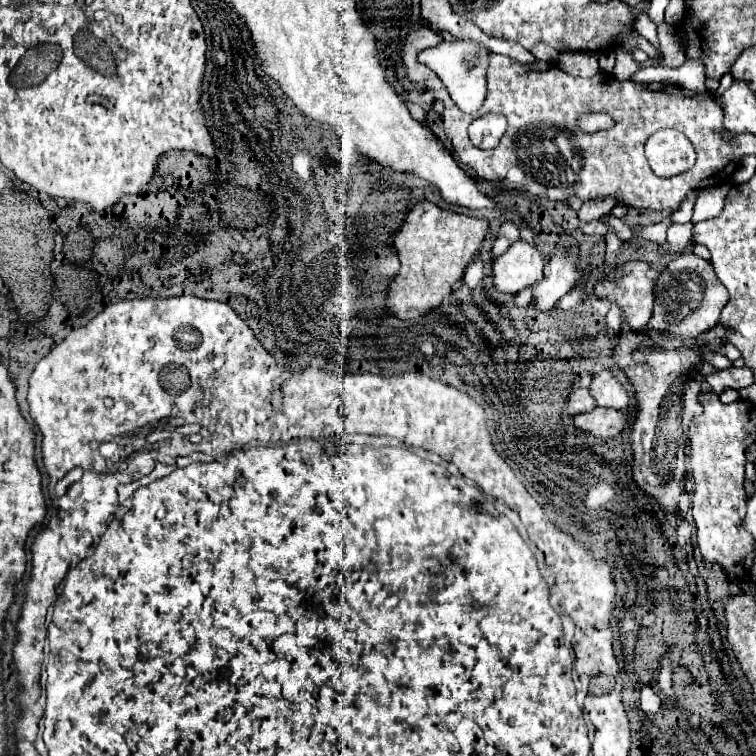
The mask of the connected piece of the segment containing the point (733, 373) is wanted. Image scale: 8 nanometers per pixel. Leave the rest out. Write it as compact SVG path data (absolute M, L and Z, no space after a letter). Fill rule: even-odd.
M744 366L744 368L728 368L728 370L718 370L716 374L706 376L706 382L712 386L712 390L716 394L722 394L724 388L734 388L734 390L742 390L746 386L750 386L754 382L752 372Z

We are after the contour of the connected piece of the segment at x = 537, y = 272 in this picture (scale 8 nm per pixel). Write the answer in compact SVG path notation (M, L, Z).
M516 240L494 260L494 284L500 292L518 294L522 288L542 280L544 258L534 242Z

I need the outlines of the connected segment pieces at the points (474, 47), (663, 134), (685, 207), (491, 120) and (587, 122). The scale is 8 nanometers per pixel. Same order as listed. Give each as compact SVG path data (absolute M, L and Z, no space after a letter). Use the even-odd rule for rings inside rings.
M456 40L456 42L442 42L440 46L434 46L434 48L420 52L418 60L438 74L438 78L444 82L452 100L456 102L456 106L462 112L476 112L480 108L480 104L484 102L484 96L486 96L484 72L488 68L488 54L490 52L486 48L482 48L474 42Z
M672 128L654 132L646 142L646 158L660 178L672 178L694 166L696 154L690 140Z
M693 190L684 198L679 210L671 215L672 223L686 223L691 220L694 204L698 196L698 190ZM696 193L696 194L692 194Z
M486 114L480 116L476 120L472 120L468 134L474 146L482 148L482 150L490 150L500 142L500 136L504 134L506 128L506 120L500 114Z
M586 112L584 116L580 116L578 120L578 128L584 134L596 134L602 130L610 130L614 128L614 120L610 114L606 112Z

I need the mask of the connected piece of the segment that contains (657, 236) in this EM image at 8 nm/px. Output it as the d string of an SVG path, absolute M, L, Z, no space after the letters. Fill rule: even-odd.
M664 218L662 222L658 224L650 224L650 226L640 226L636 224L634 226L634 232L638 238L642 240L648 240L648 242L654 242L654 244L664 244L666 242L666 228L670 226L670 218Z

